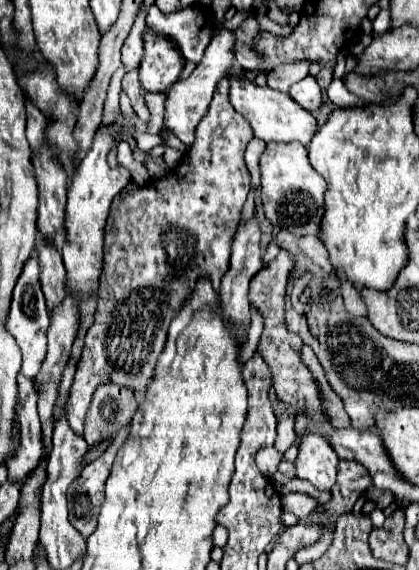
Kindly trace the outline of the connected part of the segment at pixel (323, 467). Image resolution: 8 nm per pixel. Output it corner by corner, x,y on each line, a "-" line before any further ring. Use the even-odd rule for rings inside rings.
308,434
298,446
296,478
310,480
318,490
330,490
336,482
336,466
340,458
322,434

